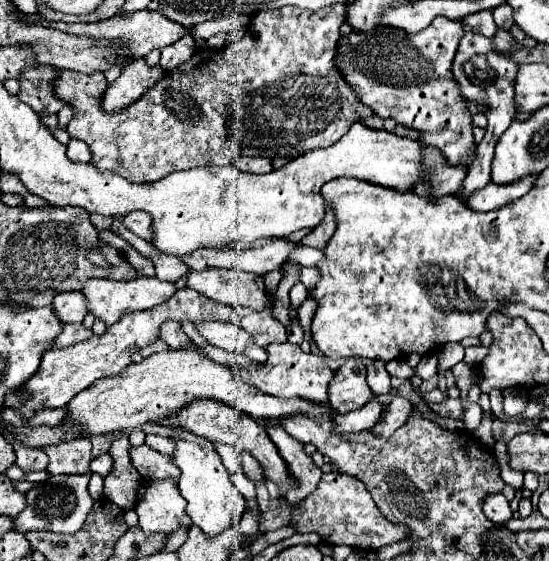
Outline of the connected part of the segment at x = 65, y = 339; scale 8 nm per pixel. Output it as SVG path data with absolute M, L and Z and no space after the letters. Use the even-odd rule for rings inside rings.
M70 323L70 325L64 325L64 331L62 331L62 335L56 339L54 347L68 347L68 345L72 345L72 343L86 341L90 335L92 335L92 331L86 329L82 323Z

